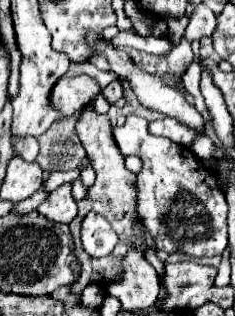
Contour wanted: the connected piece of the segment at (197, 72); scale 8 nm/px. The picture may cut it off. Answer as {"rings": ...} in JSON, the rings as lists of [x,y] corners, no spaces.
{"rings":[[[194,40],[191,42],[191,47],[194,52],[194,59],[183,77],[183,85],[187,92],[194,98],[195,108],[201,113],[206,122],[210,121],[210,114],[206,108],[204,98],[200,91],[201,67],[200,59],[200,41]]]}

